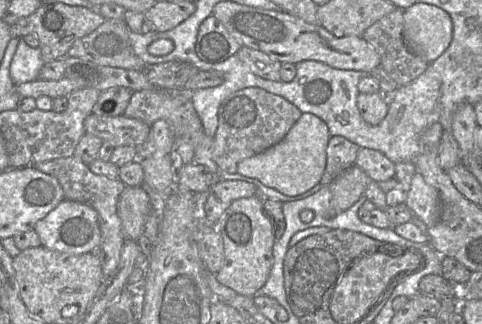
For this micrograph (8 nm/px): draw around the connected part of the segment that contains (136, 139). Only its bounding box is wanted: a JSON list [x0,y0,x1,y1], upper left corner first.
[84,113,151,147]

